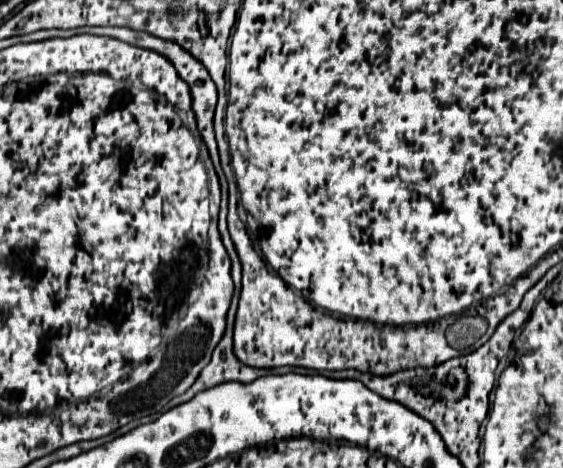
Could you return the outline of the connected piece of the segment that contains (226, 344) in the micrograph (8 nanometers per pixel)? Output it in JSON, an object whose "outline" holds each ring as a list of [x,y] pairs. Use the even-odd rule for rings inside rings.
{"outline":[[[232,298],[230,310],[228,310],[228,324],[226,324],[226,332],[222,336],[222,340],[218,342],[218,346],[212,352],[212,360],[210,364],[200,372],[200,376],[196,378],[196,382],[180,396],[176,396],[176,404],[182,404],[186,400],[190,400],[192,396],[196,396],[198,392],[212,388],[216,384],[228,382],[228,380],[236,380],[236,382],[252,382],[264,374],[268,374],[266,370],[258,370],[258,368],[250,368],[250,366],[242,366],[242,362],[238,362],[238,358],[234,358],[232,352],[232,326],[234,326],[234,314],[236,314],[236,306],[238,306],[238,298]]]}

